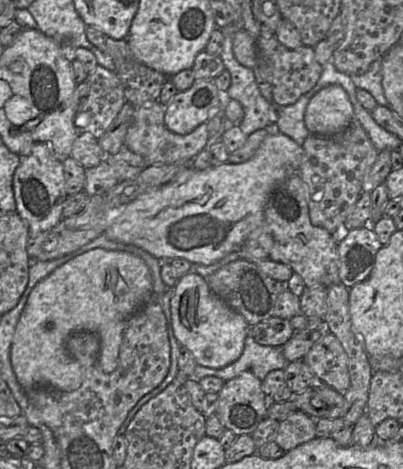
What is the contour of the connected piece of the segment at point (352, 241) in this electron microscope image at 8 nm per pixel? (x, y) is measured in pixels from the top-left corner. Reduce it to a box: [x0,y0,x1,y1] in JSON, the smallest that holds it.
[337,227,381,289]

